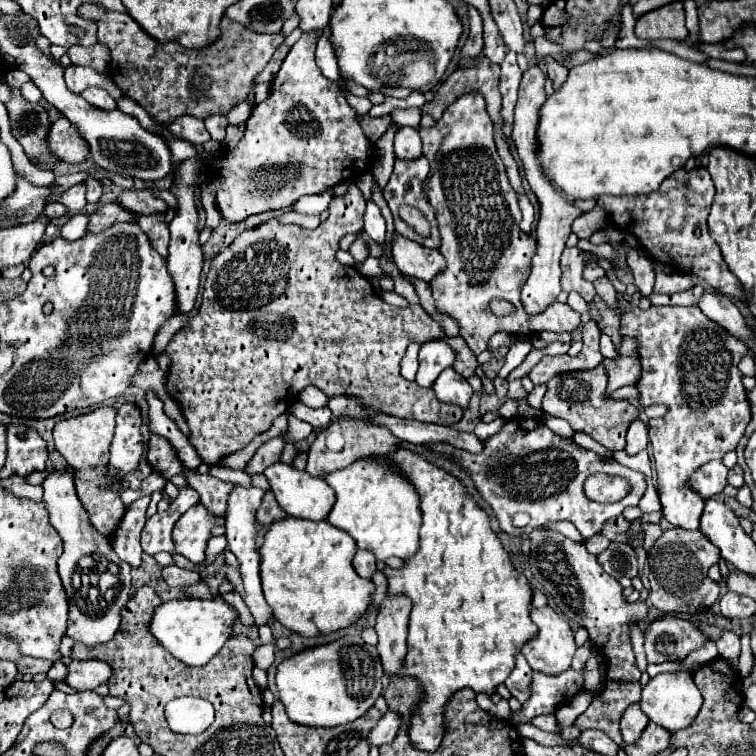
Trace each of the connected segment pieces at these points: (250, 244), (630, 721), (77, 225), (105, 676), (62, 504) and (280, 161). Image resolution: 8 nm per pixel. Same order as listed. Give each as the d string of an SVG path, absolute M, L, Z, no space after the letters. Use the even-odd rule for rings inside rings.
M349 183L349 191L343 197L333 197L329 213L329 219L315 231L271 219L253 231L241 233L229 247L213 257L197 315L181 327L167 345L167 353L171 355L167 387L171 397L181 405L191 429L189 441L205 463L219 463L223 457L247 447L255 435L267 431L273 419L297 401L297 395L307 385L319 387L325 395L357 397L371 411L401 419L453 425L463 417L459 407L437 403L431 389L405 381L399 375L399 361L411 341L423 345L427 339L457 339L457 353L461 353L461 359L467 357L467 365L463 367L471 367L471 373L475 373L477 367L475 355L461 337L447 337L443 327L425 309L419 305L405 309L387 305L355 267L345 267L335 259L339 241L347 233L363 229L365 199L355 183ZM285 261L289 265L287 283ZM253 303L265 305L251 309ZM287 325L291 331L285 331Z
M639 705L629 707L623 717L621 717L621 733L623 733L623 741L633 745L637 743L637 739L641 737L641 731L645 731L649 723L649 717L641 711Z
M73 215L63 227L59 237L65 241L73 241L73 239L81 239L87 233L87 215Z
M71 661L65 683L75 691L91 691L109 681L111 667L103 661Z
M55 469L47 473L43 481L43 491L51 525L65 543L63 555L59 557L59 575L69 599L67 635L89 647L105 643L113 639L119 629L119 611L127 603L131 589L131 567L125 561L117 559L109 539L99 535L99 531L93 531L93 527L89 525L87 511L83 509L75 493L73 475L69 471ZM107 575L111 577L109 581L105 581Z
M317 31L301 35L301 39L291 47L287 59L283 61L277 77L273 79L269 99L253 107L253 113L245 123L243 139L233 151L217 155L215 165L209 169L209 173L221 179L221 183L213 189L213 197L215 207L221 209L221 217L227 223L239 223L251 215L273 209L289 209L299 197L323 193L331 189L335 181L349 179L351 175L361 175L367 171L367 167L371 167L371 143L357 121L355 109L347 103L341 85L329 81L319 71L315 63L315 45Z

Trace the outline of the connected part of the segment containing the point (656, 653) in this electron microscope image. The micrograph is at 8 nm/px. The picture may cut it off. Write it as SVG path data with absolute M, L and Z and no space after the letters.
M665 615L651 621L645 631L645 653L649 663L663 663L685 659L697 647L703 647L709 639L697 629L695 623Z

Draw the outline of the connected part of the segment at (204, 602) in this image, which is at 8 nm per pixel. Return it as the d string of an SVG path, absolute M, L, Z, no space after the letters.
M177 599L163 603L157 607L151 619L151 633L159 639L159 643L169 649L177 659L187 665L205 665L213 655L221 651L225 641L233 633L233 623L237 619L237 611L229 607L223 599Z

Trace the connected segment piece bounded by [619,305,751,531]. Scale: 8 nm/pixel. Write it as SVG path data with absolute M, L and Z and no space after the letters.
M649 307L647 311L631 309L621 315L621 337L637 341L637 353L641 361L641 377L635 383L639 391L639 403L649 407L653 403L667 405L669 411L661 419L649 421L649 439L655 457L655 471L659 477L659 497L663 517L681 529L695 531L699 527L699 517L703 511L703 499L687 487L687 479L693 471L711 459L721 459L725 453L735 451L739 439L751 421L751 407L747 401L745 387L741 383L741 371L737 369L741 357L747 355L743 341L735 339L719 323L703 315L699 307Z

